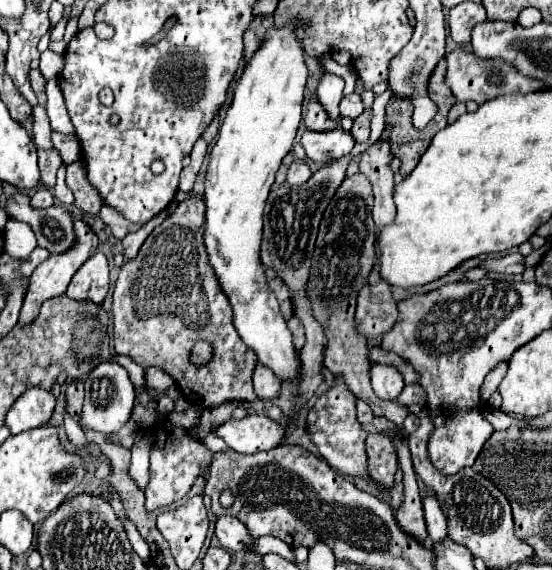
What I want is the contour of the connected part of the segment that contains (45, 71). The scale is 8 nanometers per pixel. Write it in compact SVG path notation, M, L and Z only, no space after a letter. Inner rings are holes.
M46 50L42 52L40 56L40 70L42 70L42 76L44 78L52 78L52 76L60 76L60 72L64 70L64 56L62 54L56 54L52 50Z

